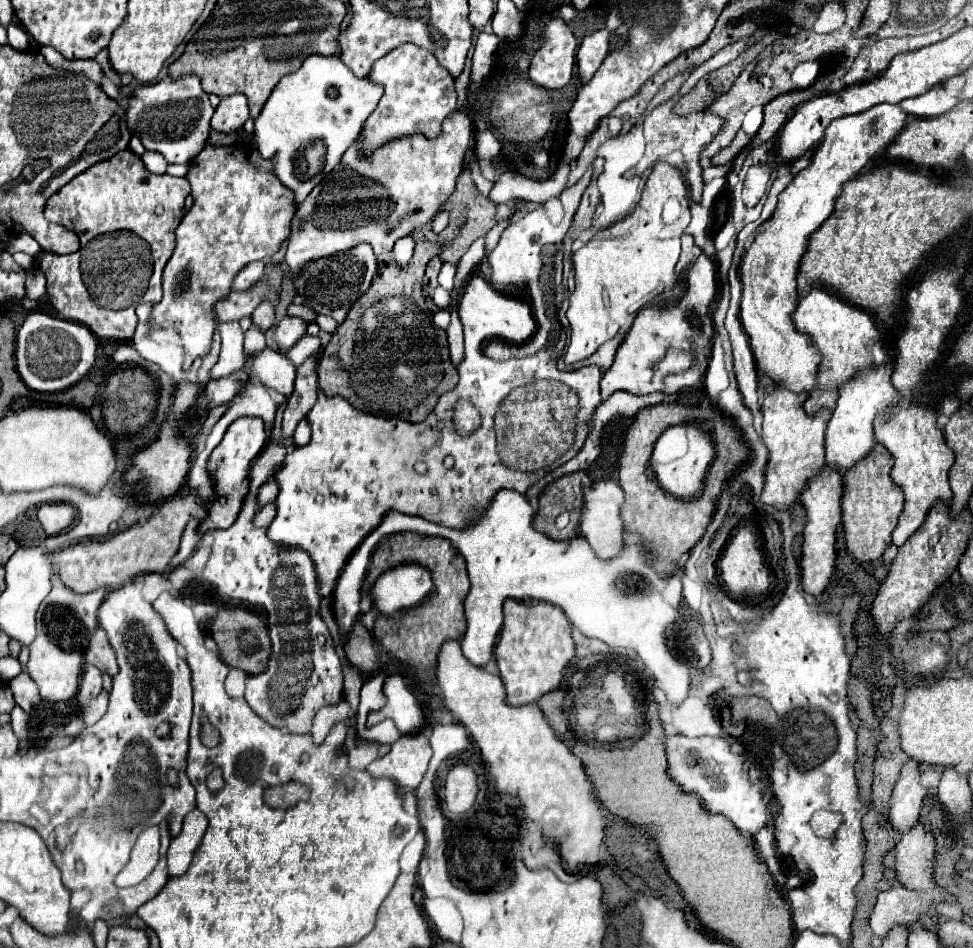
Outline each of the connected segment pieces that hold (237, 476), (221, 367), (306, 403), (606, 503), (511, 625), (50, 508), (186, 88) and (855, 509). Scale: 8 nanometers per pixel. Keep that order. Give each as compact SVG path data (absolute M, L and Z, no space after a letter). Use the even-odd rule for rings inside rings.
M241 418L241 420L235 420L227 428L221 444L211 452L209 462L207 462L207 472L211 476L211 486L213 486L215 498L207 504L207 516L197 526L197 530L201 534L205 534L209 530L229 528L237 520L241 504L243 504L245 496L249 494L251 464L263 450L265 442L267 442L267 434L265 434L265 424L261 418ZM221 498L223 498L223 502L221 502Z
M227 322L219 328L221 334L221 356L217 366L213 368L213 378L223 378L233 374L237 368L241 370L245 366L245 354L243 354L243 330L239 322Z
M319 354L311 356L297 368L297 380L295 380L295 392L289 396L285 414L283 414L283 436L291 436L295 432L297 424L309 414L309 410L317 402L319 384L317 384L317 364Z
M601 480L593 484L593 490L585 490L585 504L581 510L581 534L589 540L593 552L601 560L613 560L623 548L623 490L613 480Z
M507 600L503 606L503 614L505 622L495 648L495 660L499 664L501 680L507 690L507 704L509 706L533 704L541 696L559 690L563 686L565 668L575 658L571 624L559 608L545 602L523 604Z
M66 503L43 504L37 512L37 518L47 536L59 534L73 522L75 508Z
M185 74L181 78L165 76L157 84L141 86L131 90L127 108L127 128L131 134L139 136L145 150L159 152L169 164L191 162L197 156L209 136L209 122L213 108L209 104L209 94L201 88L201 80L195 74Z
M877 446L861 464L851 468L845 474L845 492L843 492L843 530L847 550L853 554L857 566L869 566L879 560L885 548L891 544L891 534L897 526L897 518L903 512L903 492L893 484L889 476L893 460L889 450Z

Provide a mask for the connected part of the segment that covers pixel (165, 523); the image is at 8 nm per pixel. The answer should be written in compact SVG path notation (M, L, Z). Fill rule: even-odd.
M193 494L189 498L173 498L155 508L149 520L143 524L133 524L131 528L113 534L105 540L79 542L53 556L53 566L61 582L71 588L75 594L87 594L99 588L121 588L131 578L147 572L165 574L169 560L177 552L181 532L191 518L205 516L205 502L197 500Z

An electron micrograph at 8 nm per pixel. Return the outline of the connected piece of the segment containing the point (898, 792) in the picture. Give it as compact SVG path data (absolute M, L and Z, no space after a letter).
M907 760L899 782L893 790L893 804L889 808L889 822L895 830L907 832L911 830L919 820L919 810L923 806L923 798L927 790L919 782L919 764L913 764L913 760Z

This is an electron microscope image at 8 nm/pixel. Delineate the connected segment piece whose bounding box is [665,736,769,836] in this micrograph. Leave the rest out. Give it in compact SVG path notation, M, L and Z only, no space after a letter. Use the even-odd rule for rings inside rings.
M667 736L665 752L669 762L667 774L671 776L671 780L677 782L685 794L695 794L707 812L729 818L741 834L749 836L755 836L761 828L769 824L769 806L763 802L761 780L751 778L745 772L745 758L735 754L727 740L713 736ZM689 754L695 756L695 762L691 762Z

